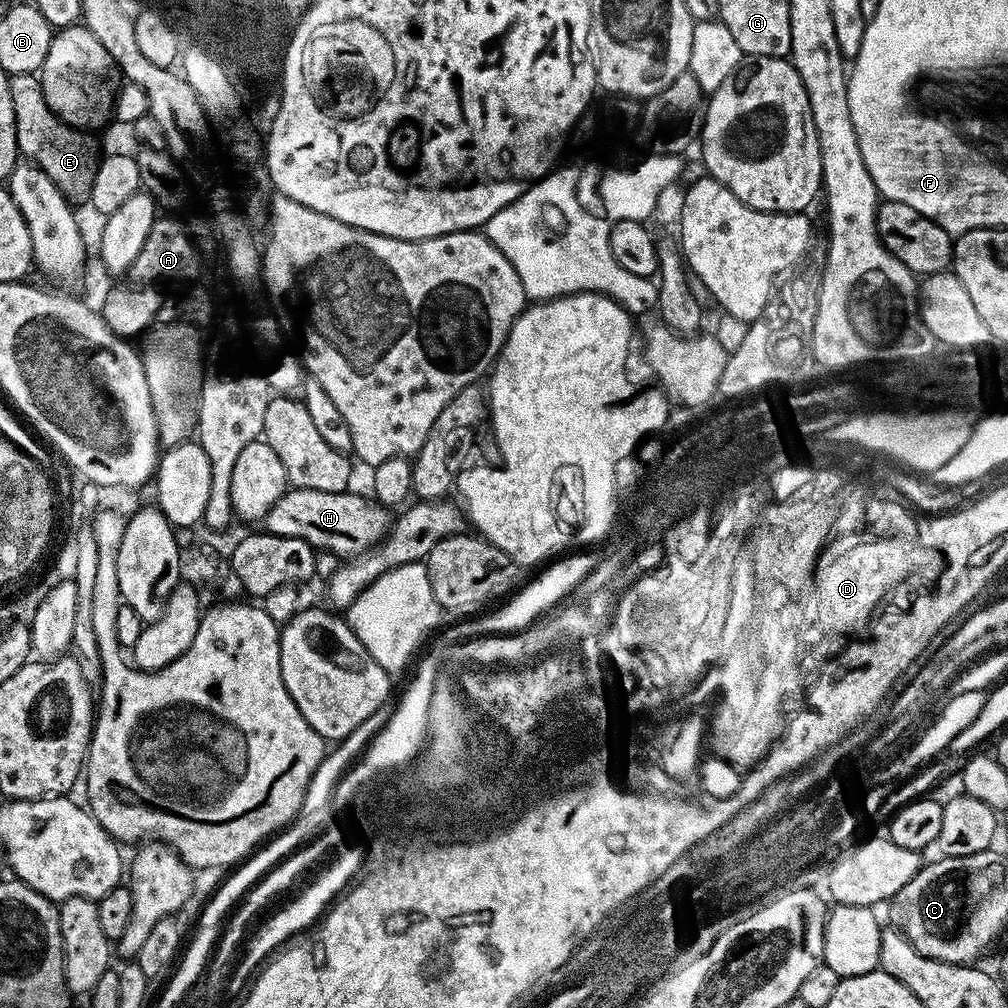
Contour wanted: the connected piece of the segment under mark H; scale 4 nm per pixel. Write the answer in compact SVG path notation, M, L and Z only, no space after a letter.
M289 487L270 506L262 521L263 531L272 536L302 538L314 550L333 552L341 558L360 556L384 539L392 526L393 513L387 507L348 492L327 492Z

